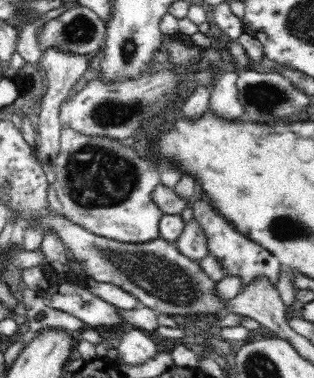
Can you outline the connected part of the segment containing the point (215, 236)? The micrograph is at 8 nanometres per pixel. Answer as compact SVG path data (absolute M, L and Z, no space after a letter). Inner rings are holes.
M201 198L194 203L189 204L192 208L194 221L198 223L198 228L202 227L204 231L204 237L206 237L207 245L207 256L212 256L220 263L220 267L226 271L224 278L228 276L236 276L240 280L240 291L249 285L252 281L256 279L261 279L262 277L268 278L268 281L277 287L278 278L280 278L280 273L284 270L280 262L268 252L264 251L256 242L250 240L244 235L241 235L228 223L224 221L216 209L206 201L206 199Z

